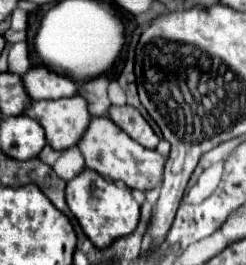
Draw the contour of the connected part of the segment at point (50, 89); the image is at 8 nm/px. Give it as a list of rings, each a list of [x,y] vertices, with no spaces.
[[[32,67],[28,73],[22,75],[24,89],[32,99],[60,99],[76,95],[76,83],[68,77],[56,75],[46,67]]]

